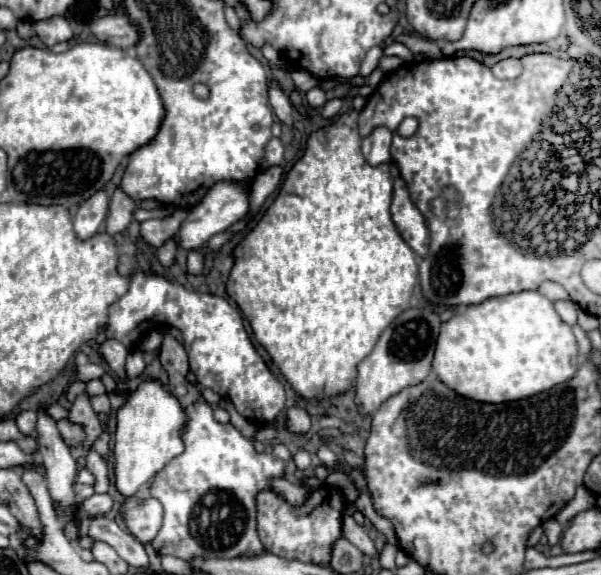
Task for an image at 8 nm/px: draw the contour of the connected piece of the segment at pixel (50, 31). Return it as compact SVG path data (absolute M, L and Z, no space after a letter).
M50 17L44 21L32 21L32 27L46 47L68 41L72 37L72 29L66 17Z

